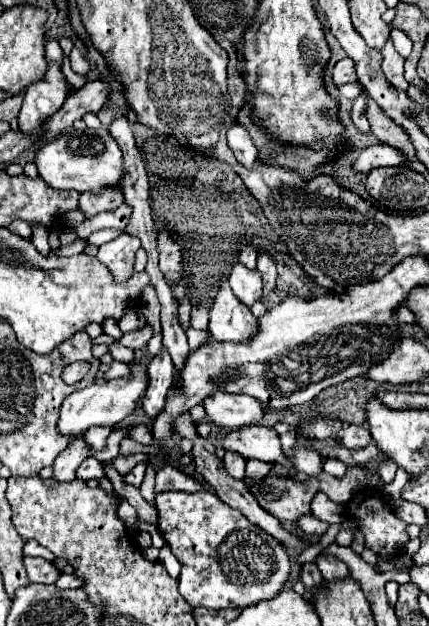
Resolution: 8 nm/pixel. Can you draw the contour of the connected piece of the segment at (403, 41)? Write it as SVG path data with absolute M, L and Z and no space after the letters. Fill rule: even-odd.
M392 27L390 38L393 39L392 41L396 51L398 51L402 57L407 58L413 48L413 43L410 38L403 31L398 30L398 27Z

